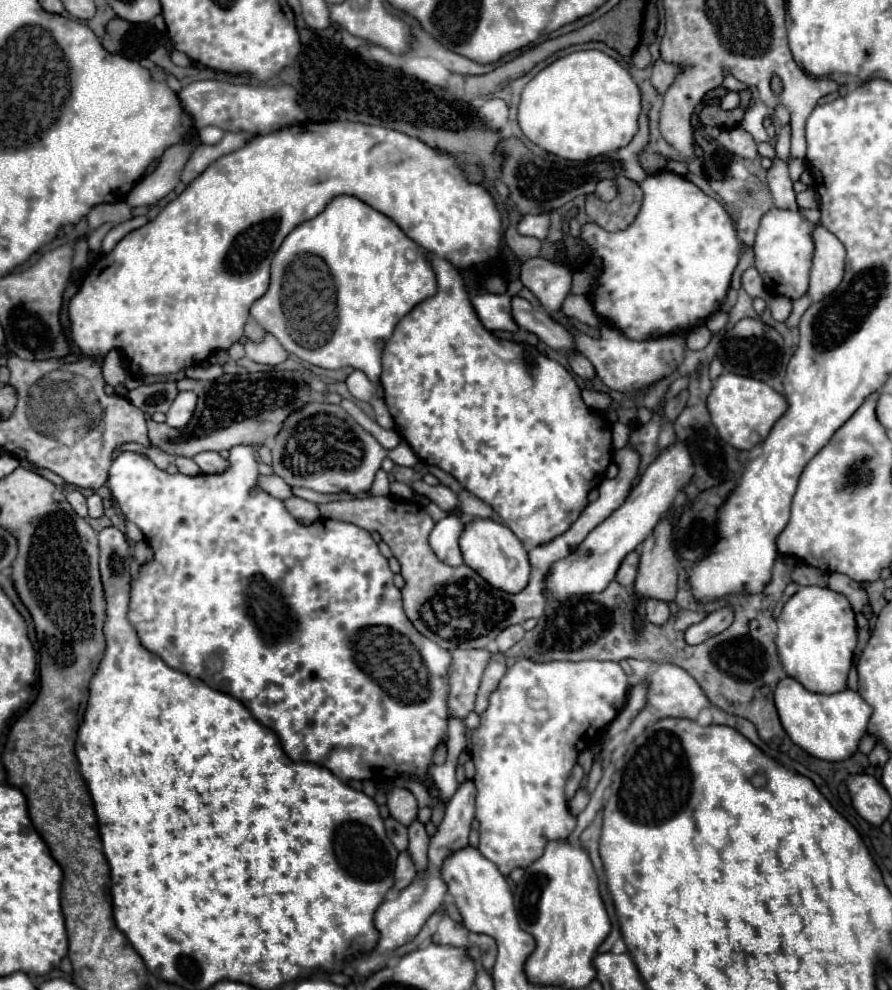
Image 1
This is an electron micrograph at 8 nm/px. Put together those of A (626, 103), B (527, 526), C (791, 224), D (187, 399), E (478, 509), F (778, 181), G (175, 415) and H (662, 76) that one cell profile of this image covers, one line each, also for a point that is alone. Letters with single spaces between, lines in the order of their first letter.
A
B
C
D G
E
F
H

